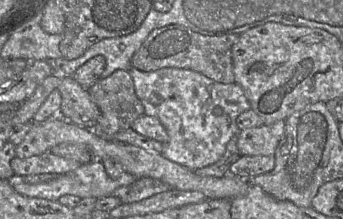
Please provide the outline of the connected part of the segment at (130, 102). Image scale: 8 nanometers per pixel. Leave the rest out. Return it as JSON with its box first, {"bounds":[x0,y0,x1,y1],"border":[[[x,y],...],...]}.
{"bounds":[88,69,145,141],"border":[[[119,69],[99,79],[88,92],[100,110],[99,121],[89,130],[100,139],[113,141],[117,132],[131,128],[132,123],[145,114],[126,70]]]}

